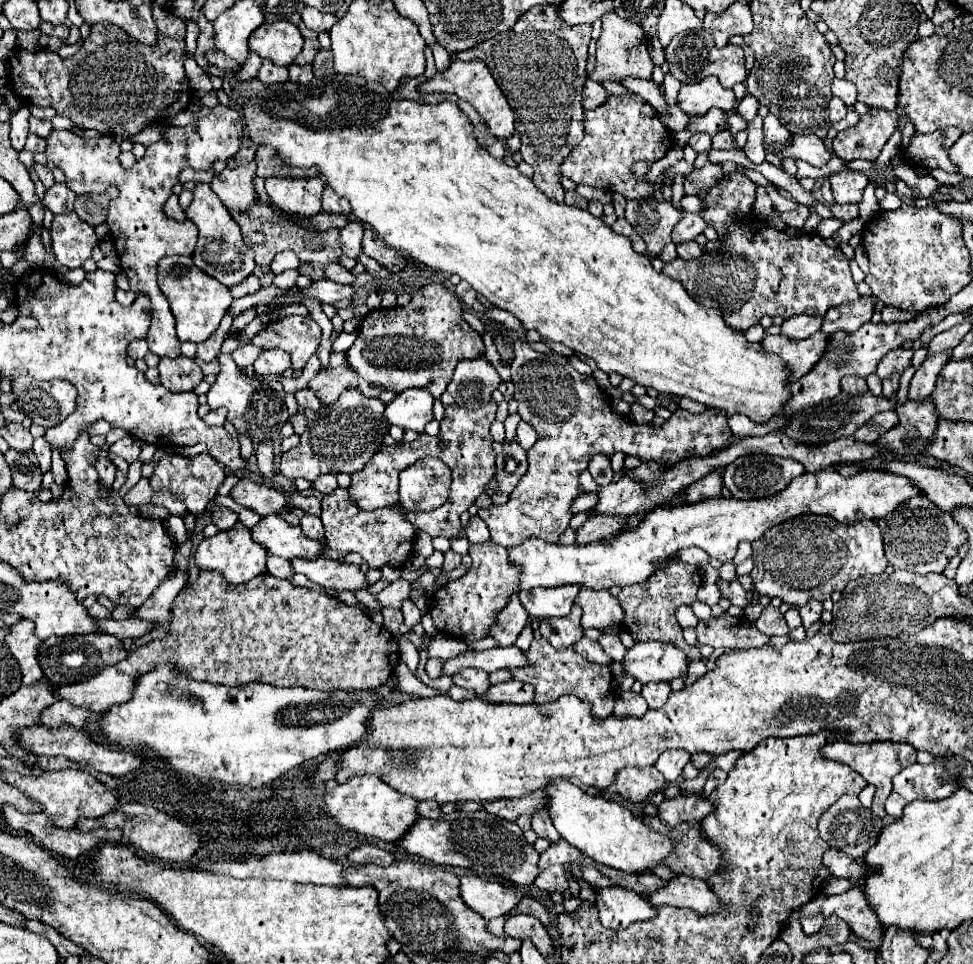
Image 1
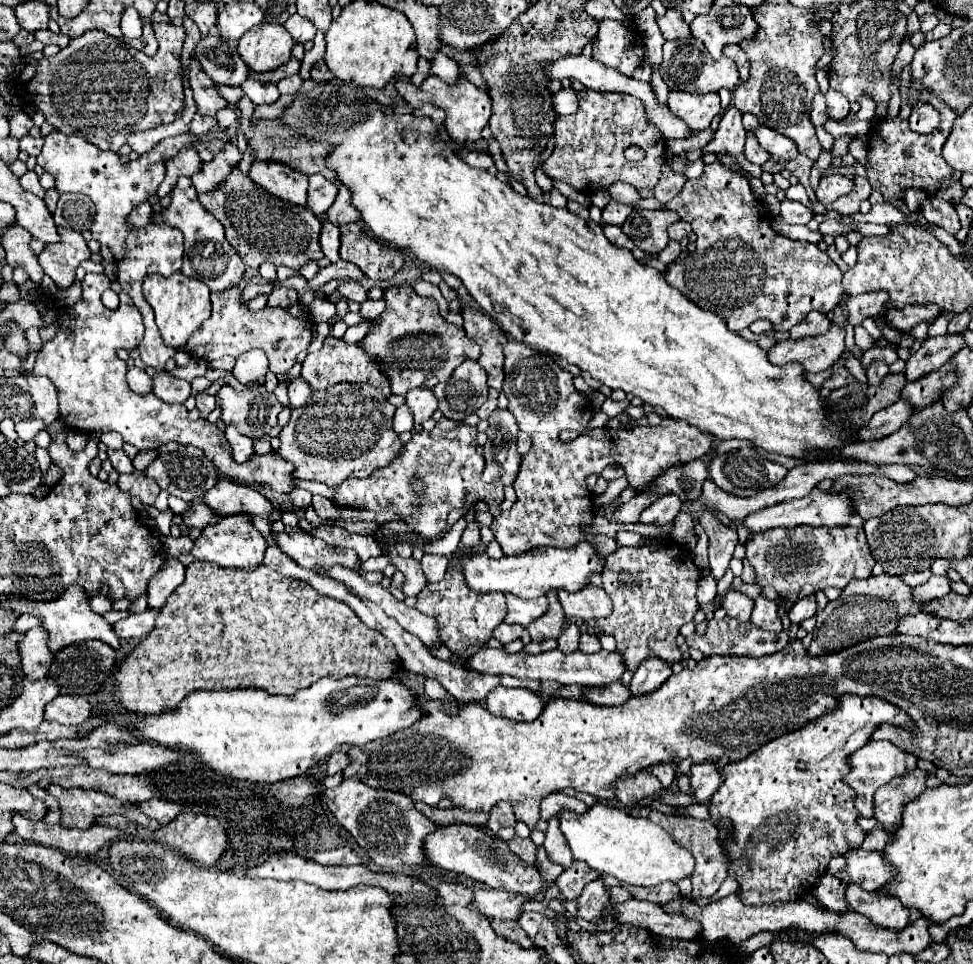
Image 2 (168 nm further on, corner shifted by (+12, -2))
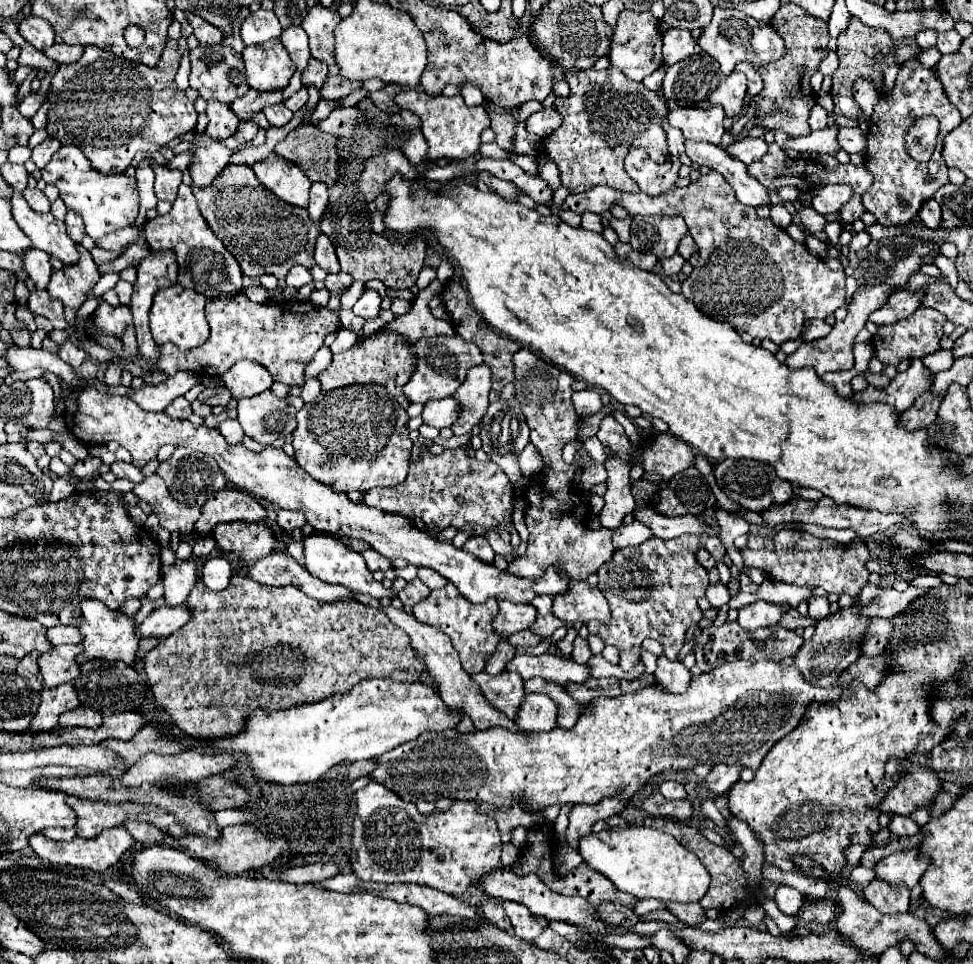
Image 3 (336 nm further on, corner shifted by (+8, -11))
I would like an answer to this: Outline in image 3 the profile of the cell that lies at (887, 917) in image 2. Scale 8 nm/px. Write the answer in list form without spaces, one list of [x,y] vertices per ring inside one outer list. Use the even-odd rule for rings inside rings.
[[[874,879],[864,889],[864,895],[866,895],[868,903],[872,903],[882,913],[894,915],[894,913],[906,913],[908,911],[910,891],[904,885],[892,887],[888,883],[882,883],[880,879]]]

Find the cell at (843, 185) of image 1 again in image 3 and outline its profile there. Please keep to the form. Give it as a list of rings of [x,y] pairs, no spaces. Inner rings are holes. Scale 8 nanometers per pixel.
[[[826,185],[816,191],[812,199],[812,207],[822,215],[838,213],[848,203],[850,197],[852,197],[852,189],[848,185]]]

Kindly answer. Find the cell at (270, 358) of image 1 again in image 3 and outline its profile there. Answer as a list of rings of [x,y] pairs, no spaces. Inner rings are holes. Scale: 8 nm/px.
[[[238,361],[220,379],[224,381],[224,387],[236,399],[254,397],[254,395],[270,389],[270,385],[274,383],[270,373],[262,365],[250,363],[250,361]]]

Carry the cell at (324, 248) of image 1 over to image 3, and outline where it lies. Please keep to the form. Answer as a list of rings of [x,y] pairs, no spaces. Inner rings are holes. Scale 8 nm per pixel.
[[[226,165],[208,187],[192,185],[192,189],[208,227],[234,255],[246,277],[256,279],[270,273],[284,279],[292,265],[314,265],[312,251],[320,233],[308,211],[278,199],[258,181],[248,165]]]

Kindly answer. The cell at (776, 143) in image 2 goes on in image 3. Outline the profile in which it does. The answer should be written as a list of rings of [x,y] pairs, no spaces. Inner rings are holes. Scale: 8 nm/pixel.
[[[744,137],[736,143],[732,143],[728,149],[728,155],[734,159],[740,159],[742,163],[750,165],[756,159],[762,159],[762,155],[766,155],[768,145],[762,139],[754,139],[754,137]]]

